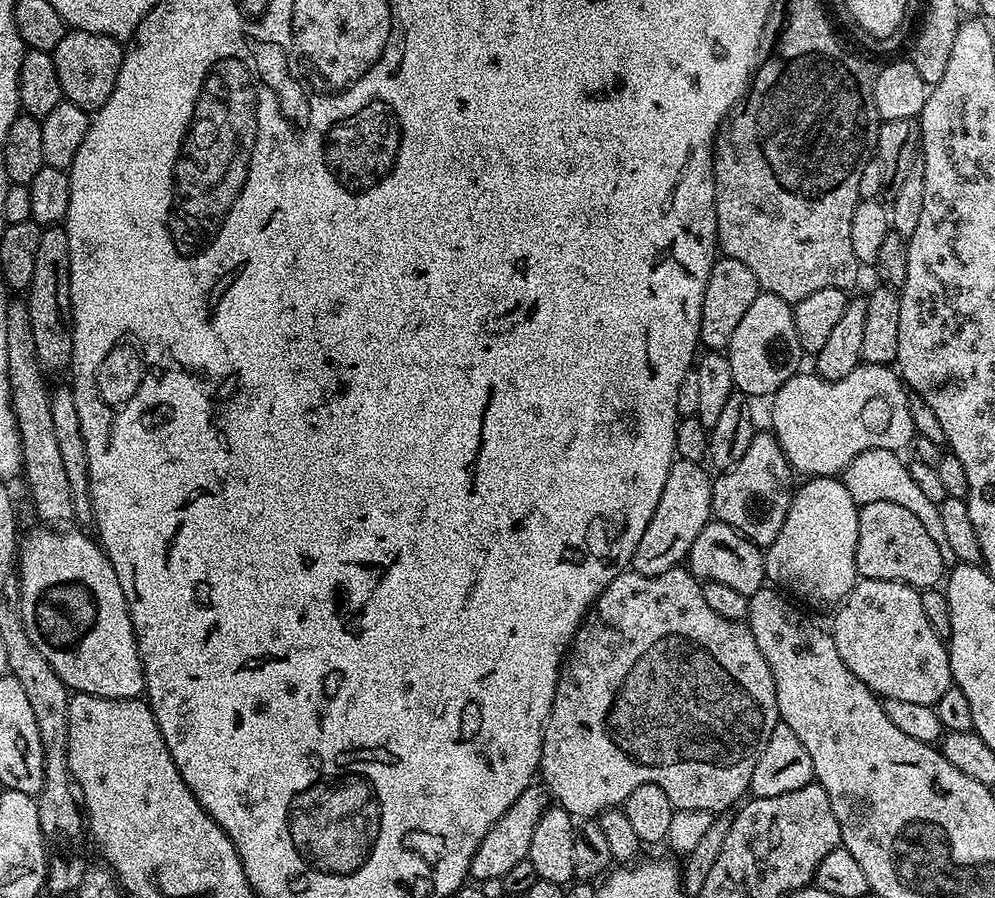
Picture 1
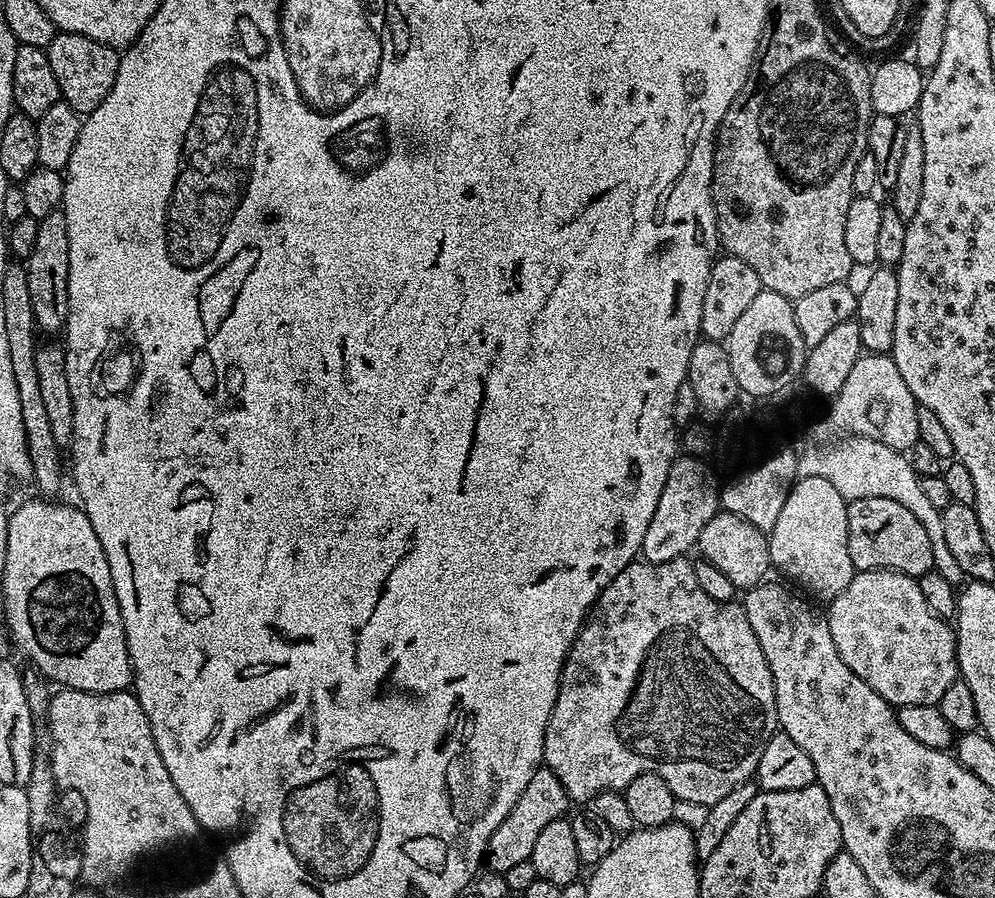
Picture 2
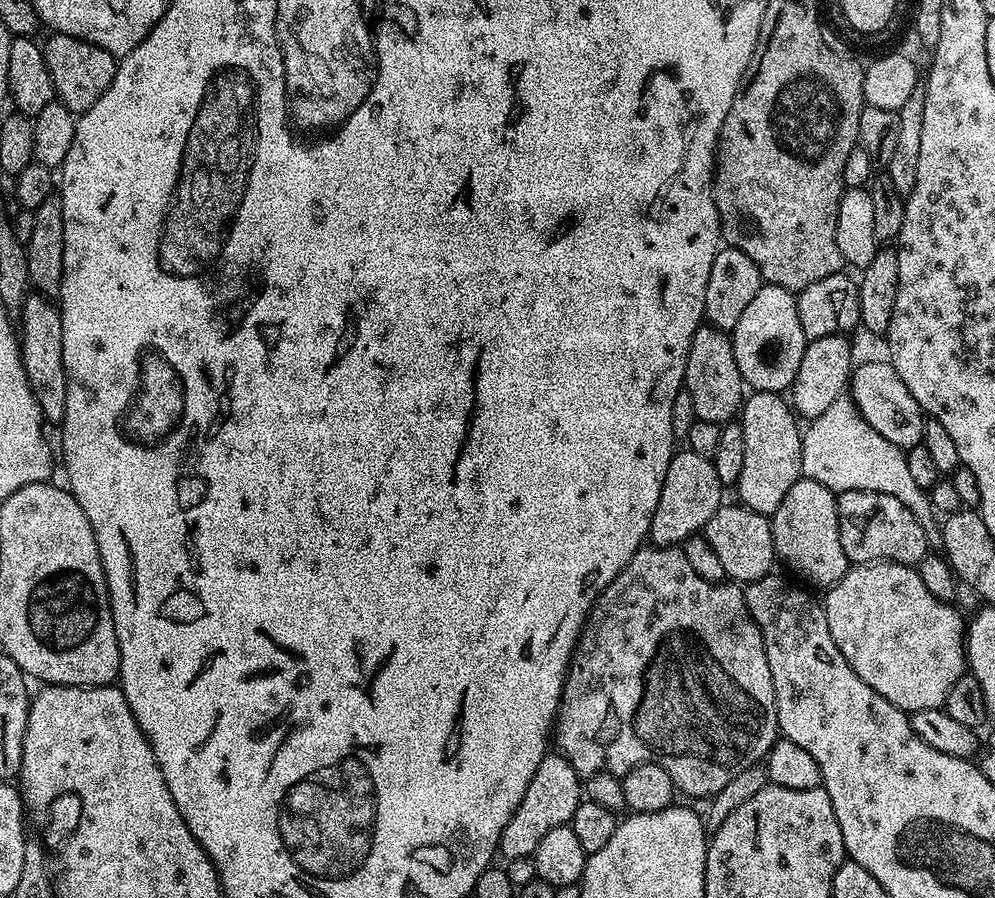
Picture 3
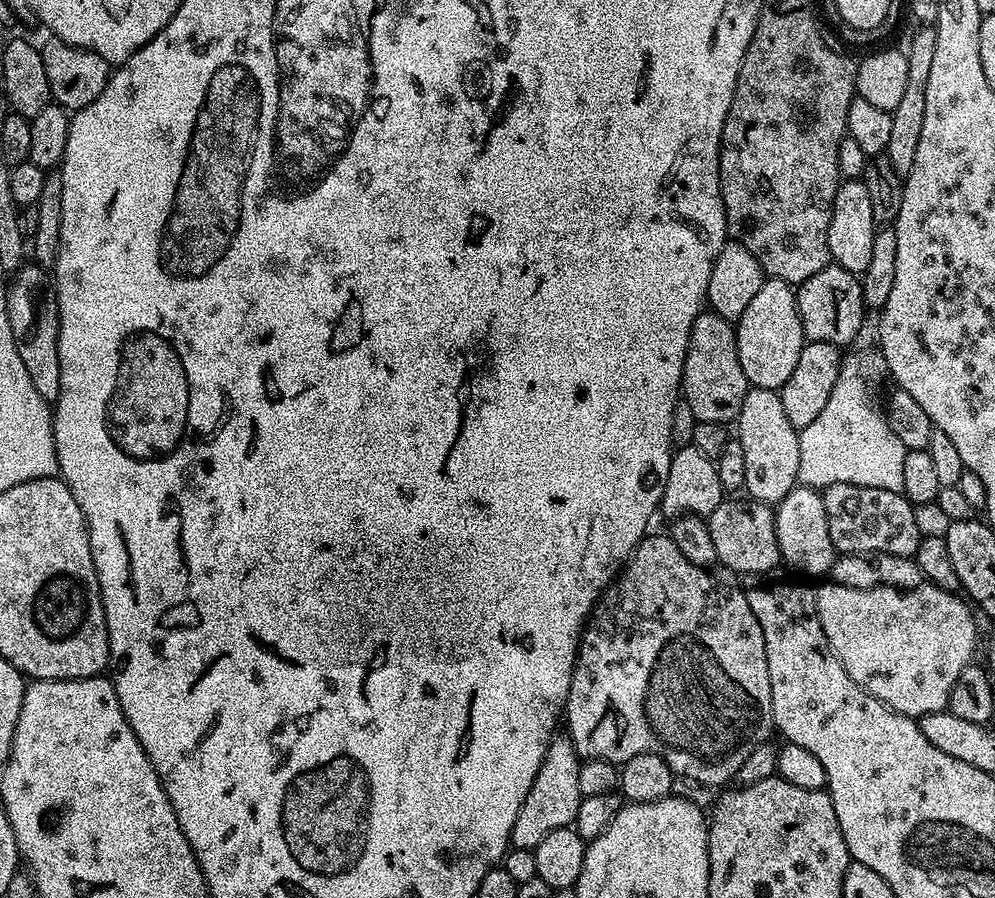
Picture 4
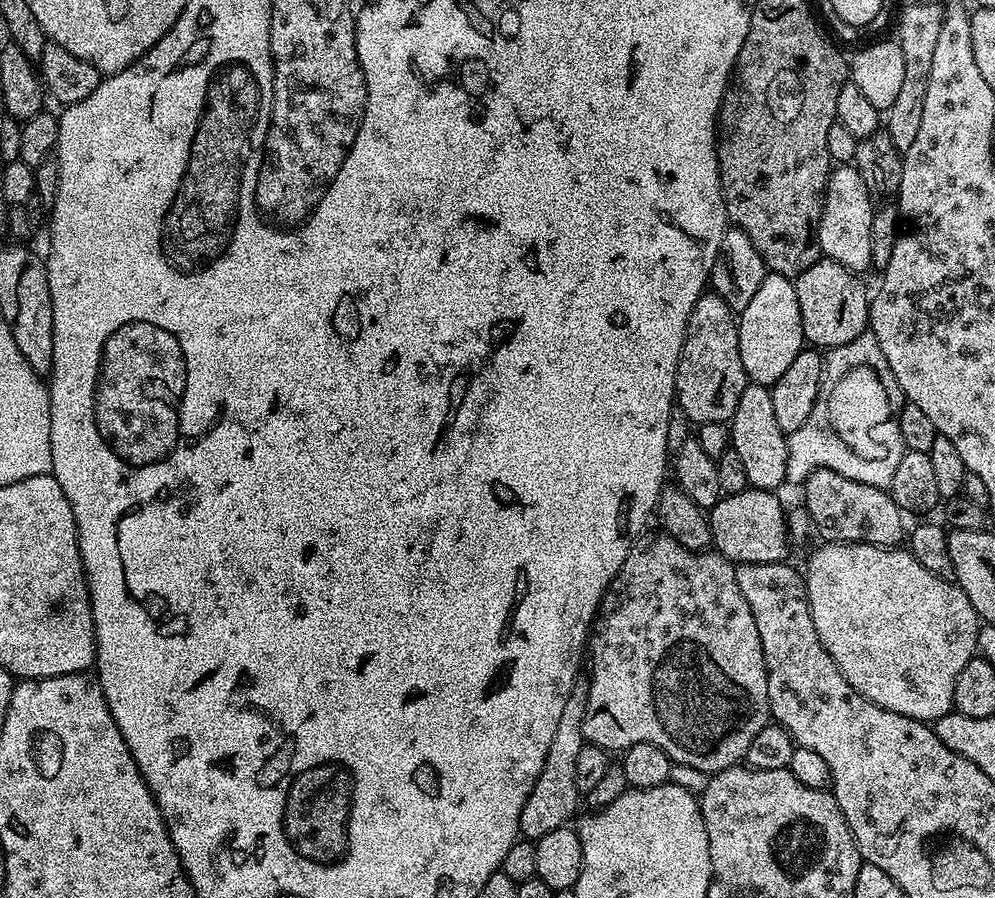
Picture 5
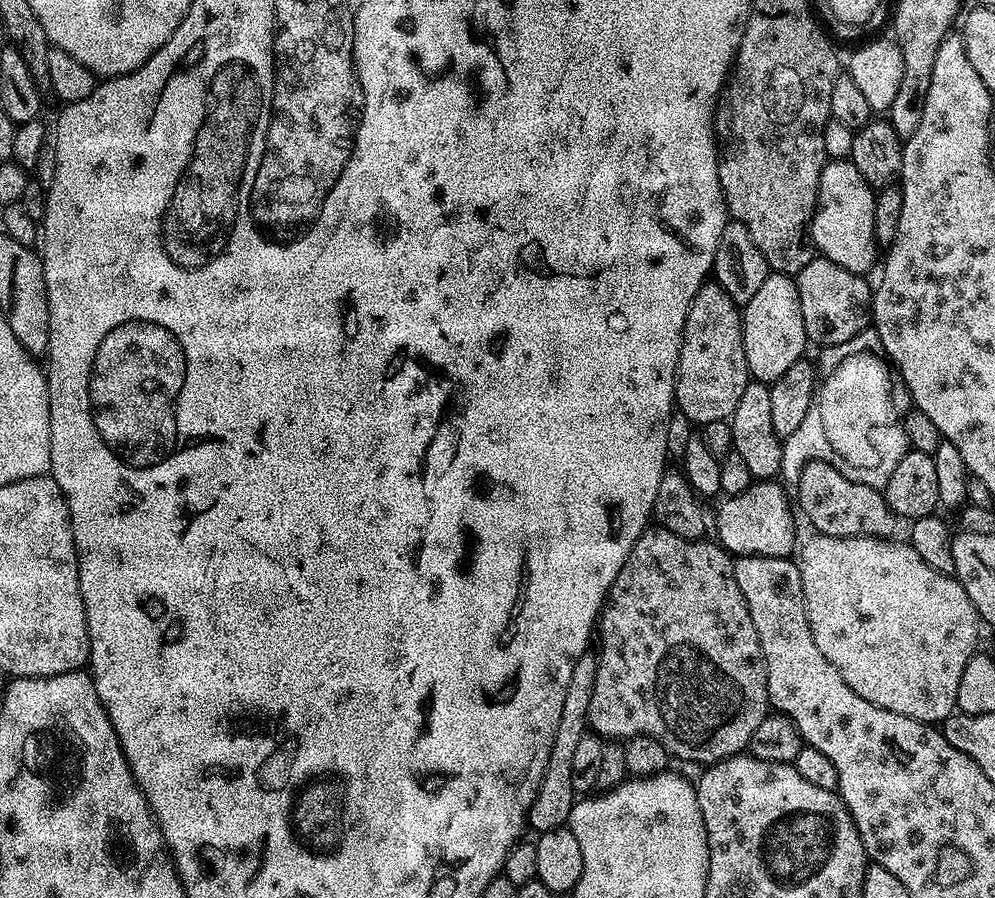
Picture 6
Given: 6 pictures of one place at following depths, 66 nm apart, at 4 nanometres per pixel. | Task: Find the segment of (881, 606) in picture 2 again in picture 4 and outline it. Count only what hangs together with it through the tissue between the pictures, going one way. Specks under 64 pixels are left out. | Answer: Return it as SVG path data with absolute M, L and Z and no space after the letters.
M844 554L832 565L830 575L824 582L825 584L821 588L815 589L816 613L822 622L822 630L826 634L828 644L832 647L832 653L836 655L838 662L842 662L846 674L850 674L850 678L854 678L854 682L858 682L858 686L862 686L862 690L866 690L866 694L878 698L887 708L893 708L895 712L901 712L903 716L919 718L926 714L945 711L950 698L950 690L954 687L958 674L962 674L962 670L966 670L966 666L973 663L975 657L972 655L976 652L976 620L972 617L973 609L970 607L969 601L963 595L947 592L934 586L934 582L930 582L924 577L922 570L918 570L915 559L907 556Z

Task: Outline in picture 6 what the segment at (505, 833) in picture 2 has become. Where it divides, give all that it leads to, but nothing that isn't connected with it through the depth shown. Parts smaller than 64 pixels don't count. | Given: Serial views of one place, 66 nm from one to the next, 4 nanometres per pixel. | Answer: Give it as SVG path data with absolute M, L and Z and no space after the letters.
M585 654L574 666L574 674L570 674L570 686L566 686L566 702L562 702L562 718L558 718L558 734L554 734L554 746L550 746L550 762L546 762L546 774L540 783L540 790L528 811L527 827L533 833L549 832L555 828L565 827L572 805L576 803L578 794L574 790L574 749L586 735L589 727L588 711L590 698L594 694L597 657Z

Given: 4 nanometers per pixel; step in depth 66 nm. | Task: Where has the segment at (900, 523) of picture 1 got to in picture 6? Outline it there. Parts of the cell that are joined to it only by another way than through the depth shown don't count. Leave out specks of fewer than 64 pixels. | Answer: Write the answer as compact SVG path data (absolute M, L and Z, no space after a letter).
M825 460L805 462L802 466L801 477L794 486L794 500L802 516L804 511L805 518L822 536L888 538L895 533L892 531L895 530L896 524L898 525L898 517L890 510L884 493L879 487L851 480L847 471L840 471Z

